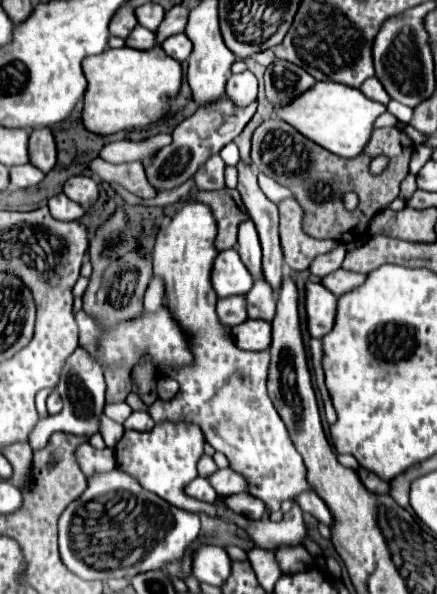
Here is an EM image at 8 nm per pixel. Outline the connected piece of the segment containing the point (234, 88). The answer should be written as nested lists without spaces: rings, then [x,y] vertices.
[[[246,70],[242,74],[232,74],[226,84],[226,96],[236,102],[236,106],[248,106],[256,100],[256,76]]]

